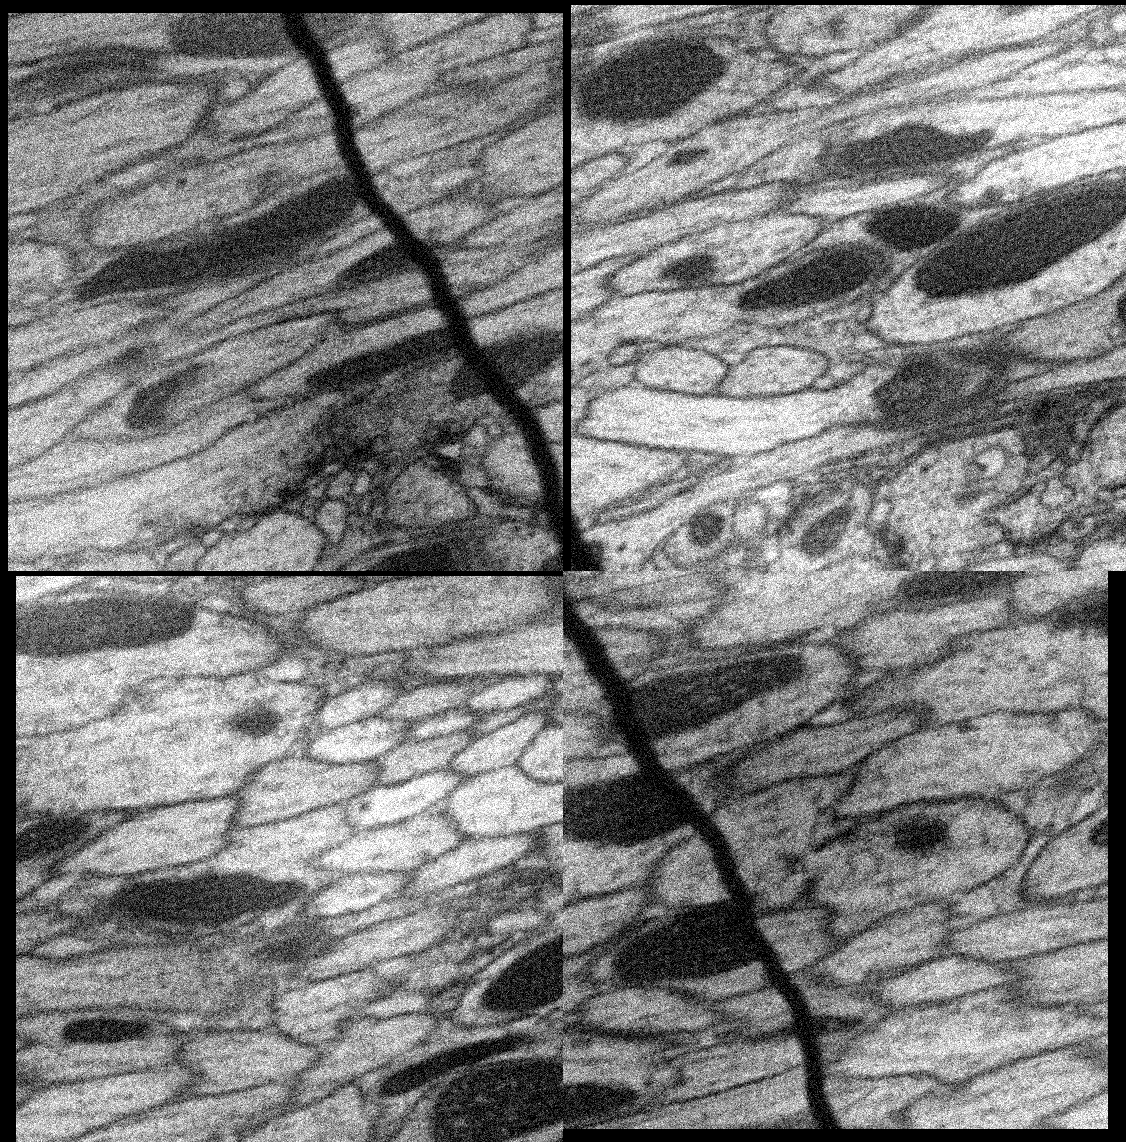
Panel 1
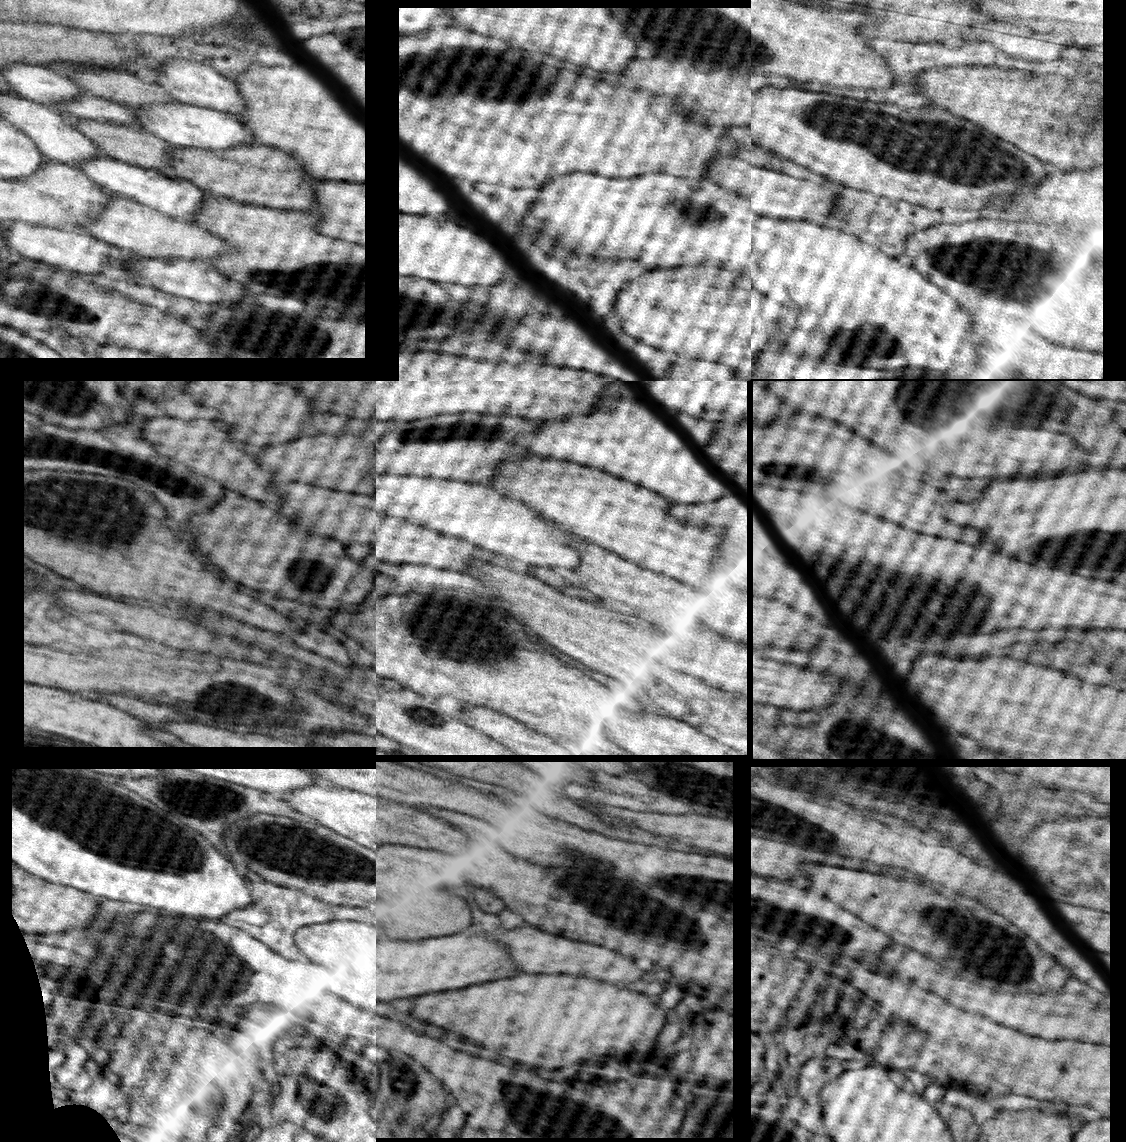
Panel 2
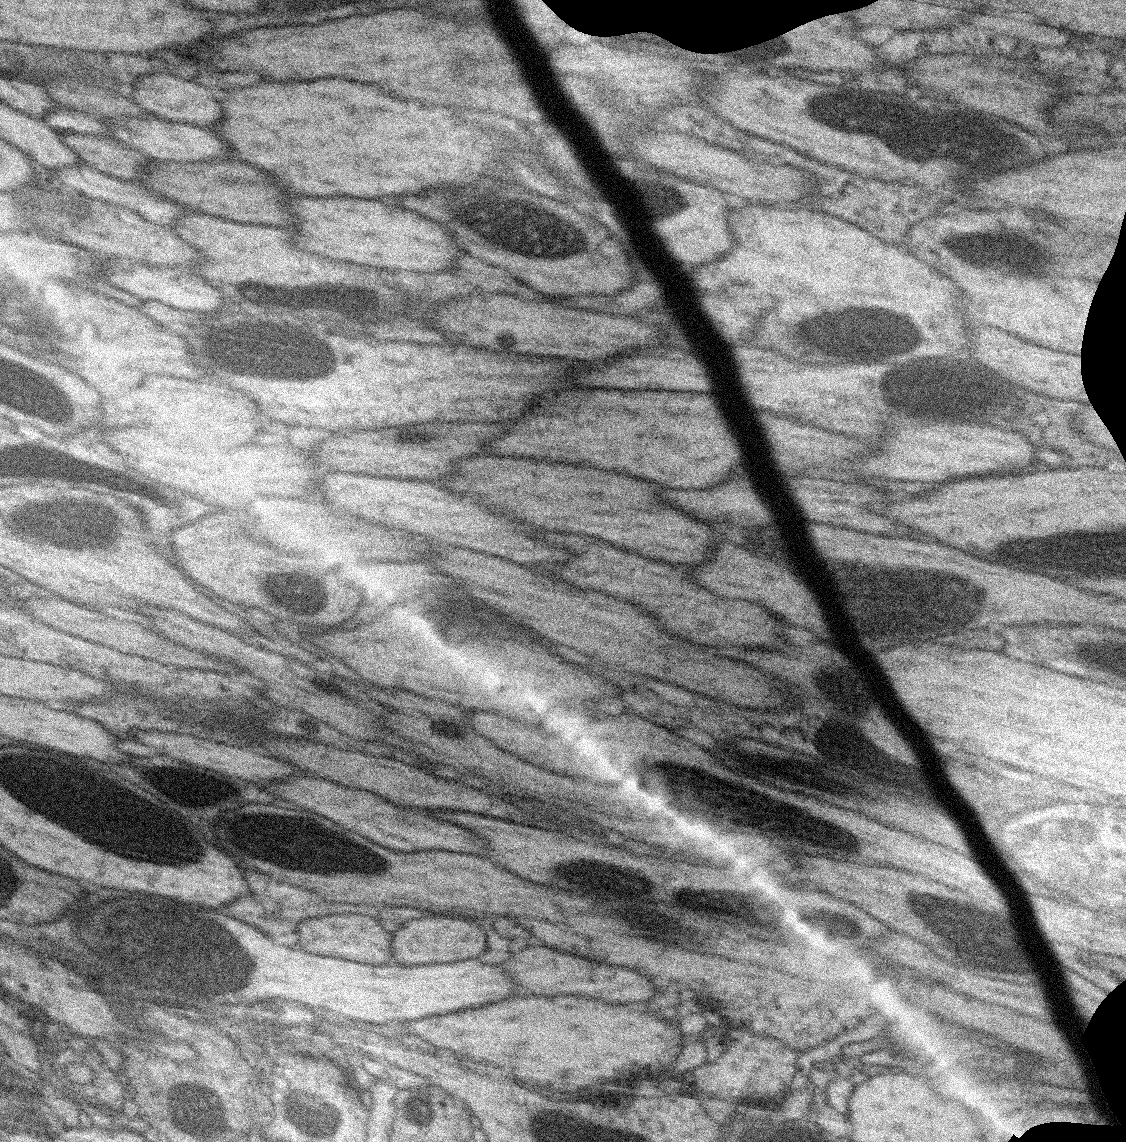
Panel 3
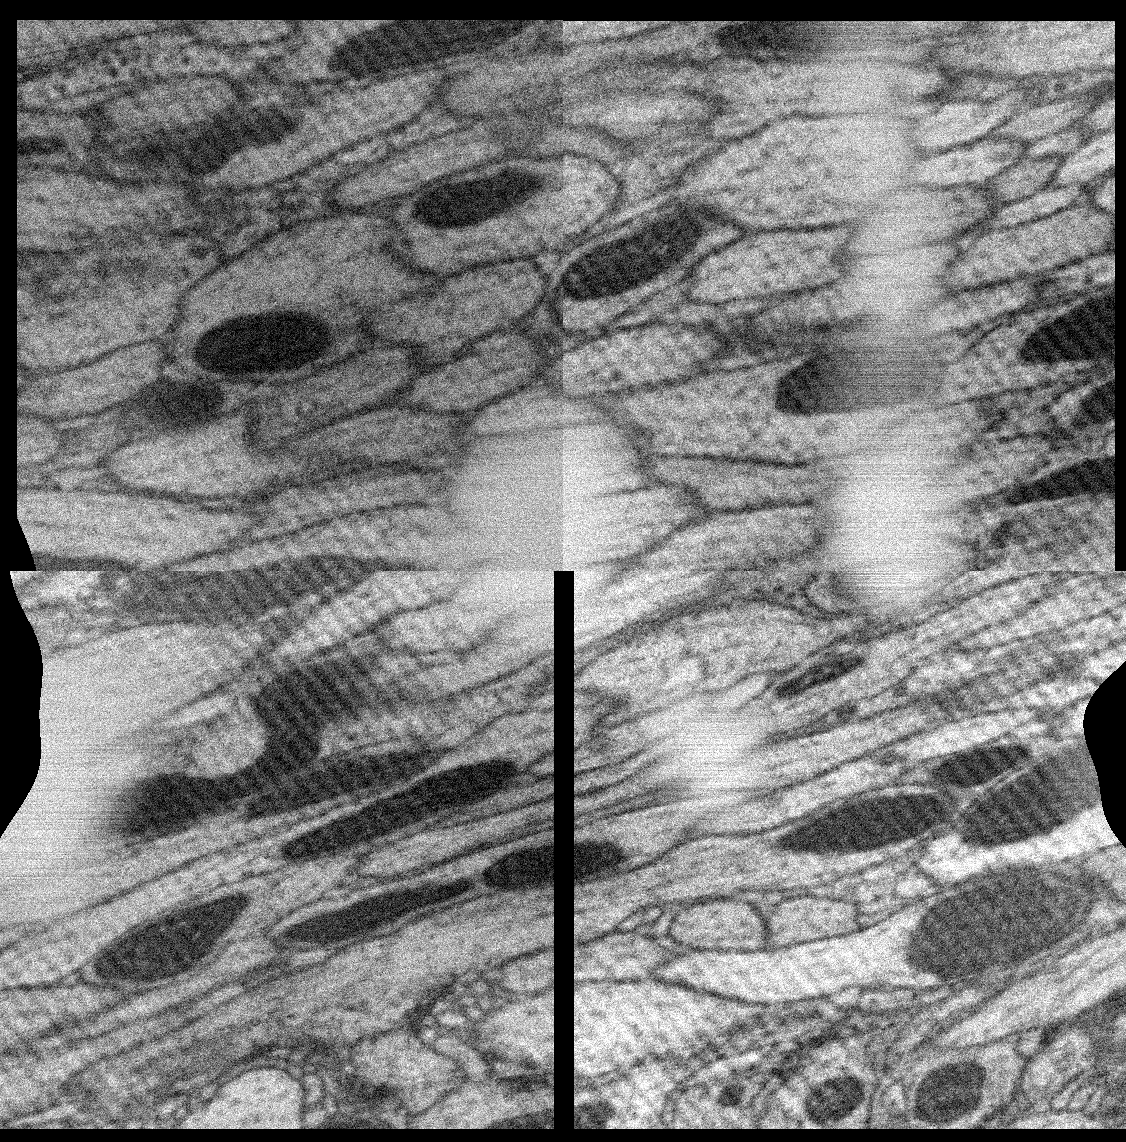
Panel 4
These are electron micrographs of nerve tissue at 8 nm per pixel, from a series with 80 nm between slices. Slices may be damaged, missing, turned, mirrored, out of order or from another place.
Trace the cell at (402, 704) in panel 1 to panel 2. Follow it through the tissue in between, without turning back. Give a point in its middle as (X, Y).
(109, 84)

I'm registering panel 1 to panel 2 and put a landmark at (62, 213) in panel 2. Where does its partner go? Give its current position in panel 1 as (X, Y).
(504, 814)

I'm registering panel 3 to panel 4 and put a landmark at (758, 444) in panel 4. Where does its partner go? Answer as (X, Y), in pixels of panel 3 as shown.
(354, 411)

